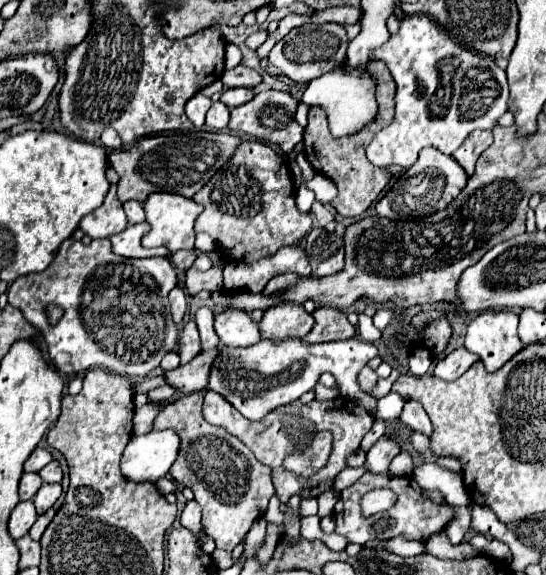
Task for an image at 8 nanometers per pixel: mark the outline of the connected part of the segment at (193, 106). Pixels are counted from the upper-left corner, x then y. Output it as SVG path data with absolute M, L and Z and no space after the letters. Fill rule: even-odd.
M200 92L186 102L186 116L188 116L188 120L190 120L196 128L202 128L202 126L204 126L204 116L206 116L210 104L212 104L212 100L206 98L206 96L202 96Z

